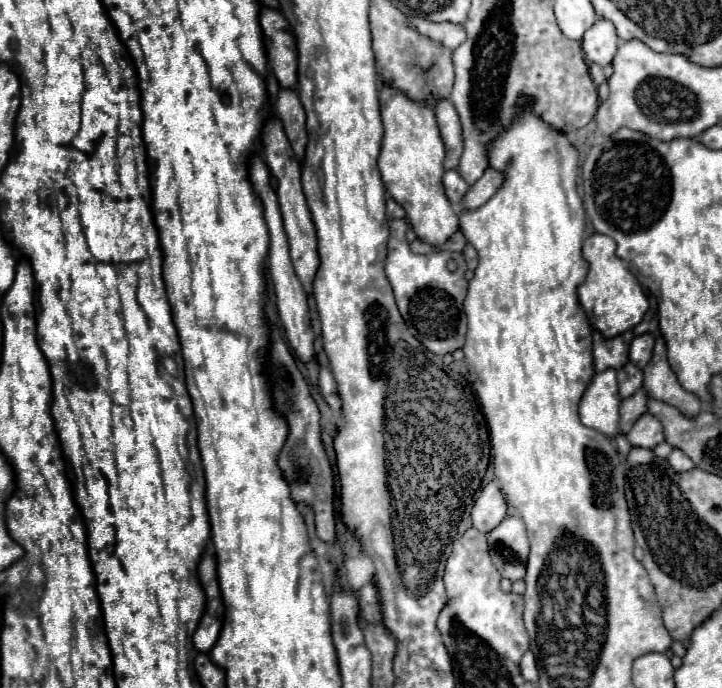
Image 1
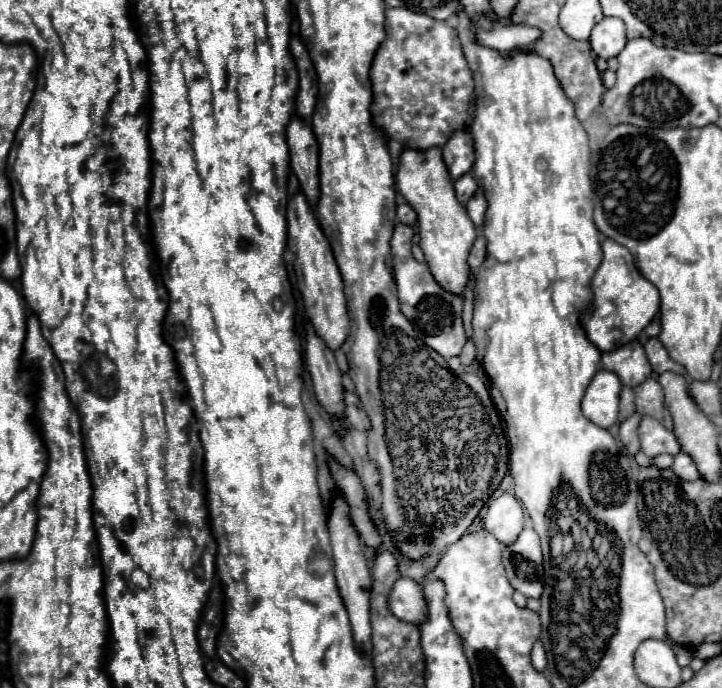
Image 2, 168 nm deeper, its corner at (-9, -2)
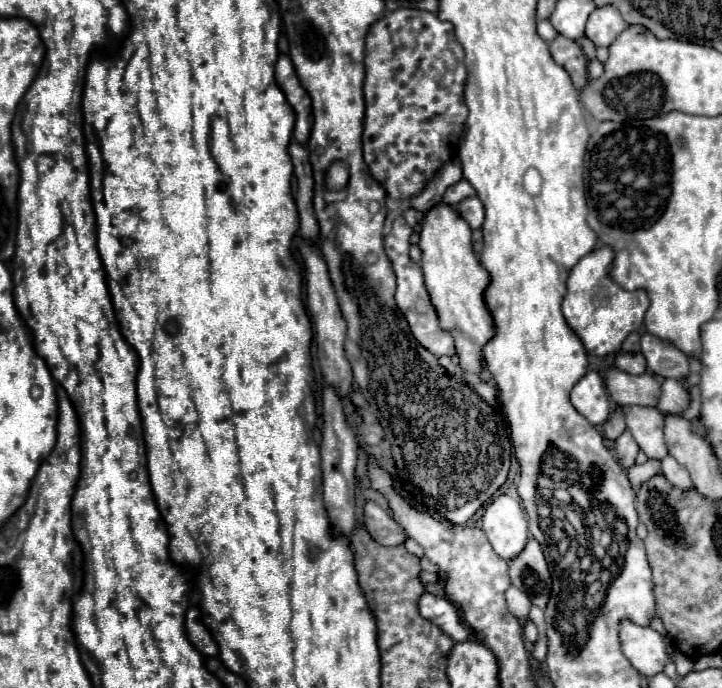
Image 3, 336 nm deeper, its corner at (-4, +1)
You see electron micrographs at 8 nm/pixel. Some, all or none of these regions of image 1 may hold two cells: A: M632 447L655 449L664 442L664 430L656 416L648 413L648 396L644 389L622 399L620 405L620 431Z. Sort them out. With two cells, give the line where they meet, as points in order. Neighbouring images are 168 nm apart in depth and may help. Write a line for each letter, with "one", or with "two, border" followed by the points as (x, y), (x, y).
A: two, border (647, 413), (645, 412), (625, 434)

